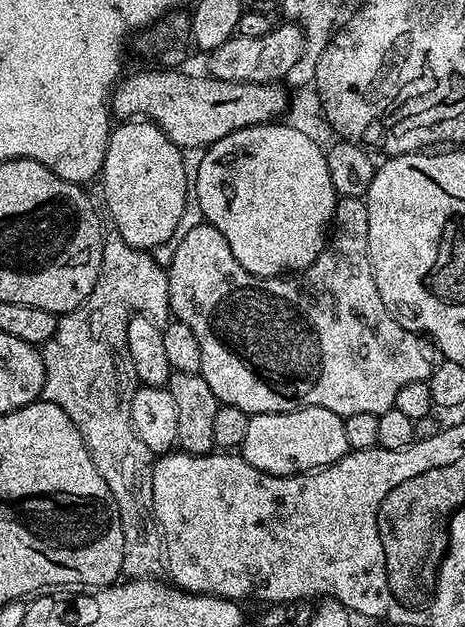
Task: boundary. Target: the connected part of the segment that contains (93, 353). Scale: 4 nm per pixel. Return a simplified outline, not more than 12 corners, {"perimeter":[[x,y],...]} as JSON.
{"perimeter":[[103,226],[94,291],[42,346],[124,526],[122,575],[155,576],[132,493],[154,455],[121,335],[167,310],[168,270]]}

